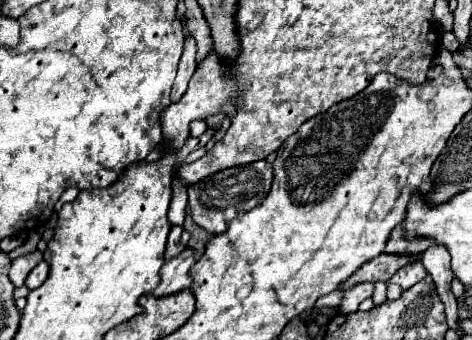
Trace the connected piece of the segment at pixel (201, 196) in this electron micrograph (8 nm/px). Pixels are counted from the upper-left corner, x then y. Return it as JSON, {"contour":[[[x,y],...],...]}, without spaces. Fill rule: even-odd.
{"contour":[[[266,160],[216,172],[188,186],[188,206],[190,206],[192,218],[206,232],[222,234],[224,230],[228,230],[228,224],[234,218],[246,214],[266,198],[270,184],[272,184],[272,164],[268,164]]]}

